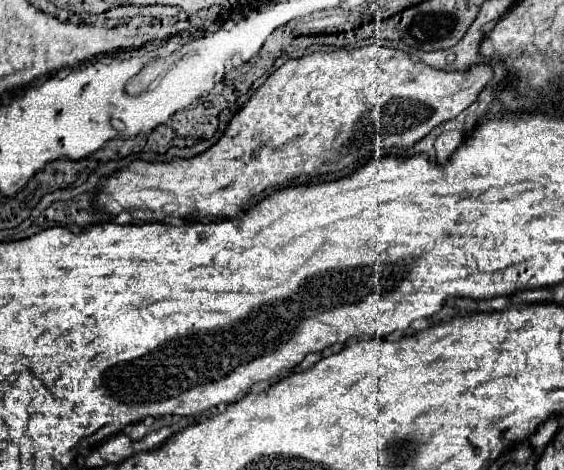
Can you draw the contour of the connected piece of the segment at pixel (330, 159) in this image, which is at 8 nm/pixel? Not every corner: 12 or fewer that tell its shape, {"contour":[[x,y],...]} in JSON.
{"contour":[[378,44],[286,60],[190,160],[96,206],[236,218],[268,188],[410,150],[492,64]]}

